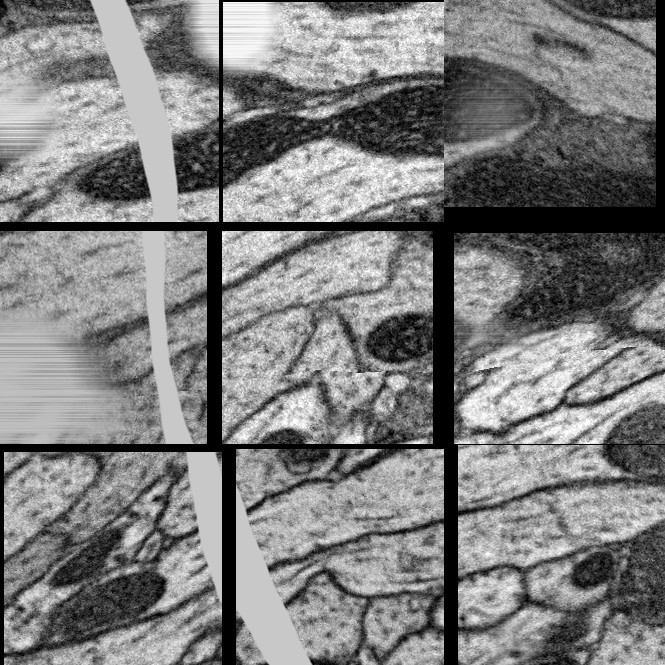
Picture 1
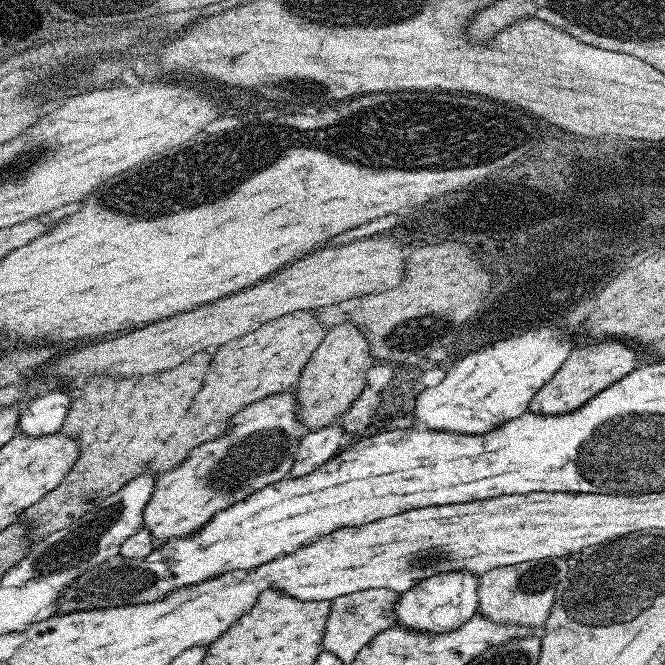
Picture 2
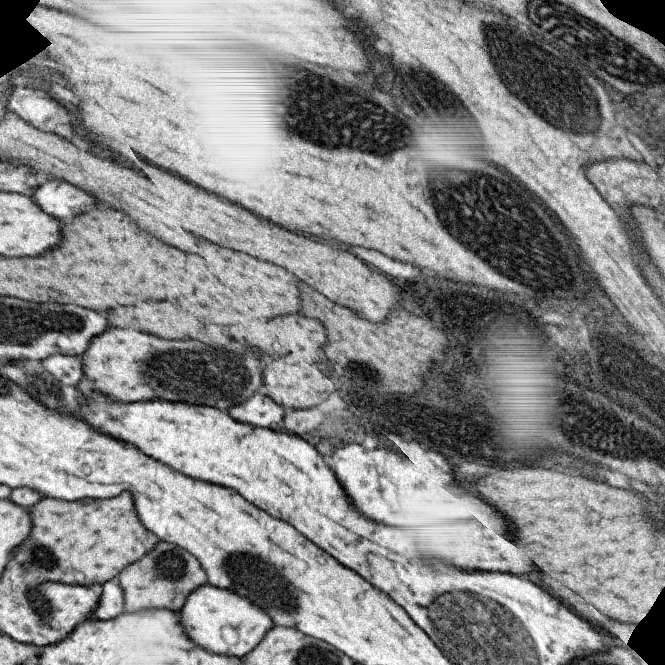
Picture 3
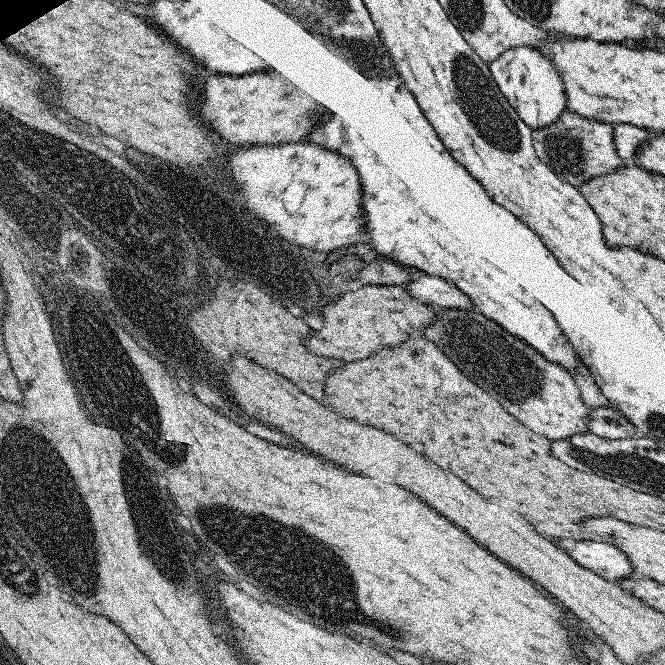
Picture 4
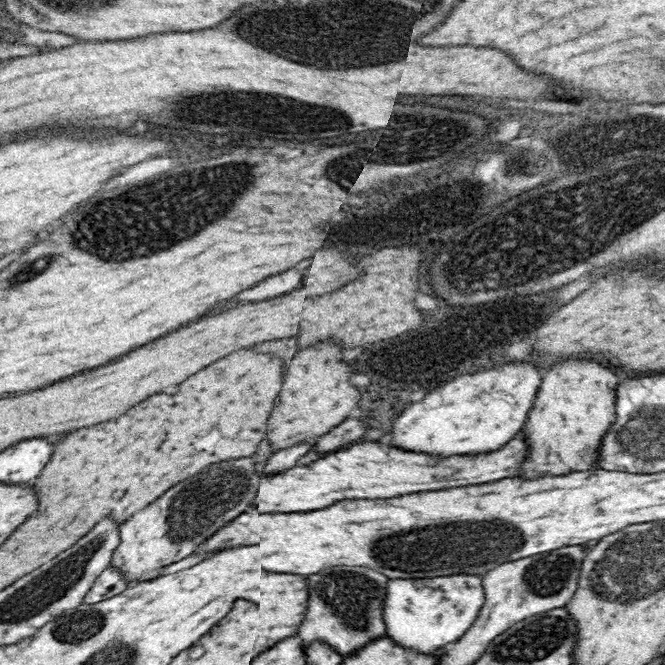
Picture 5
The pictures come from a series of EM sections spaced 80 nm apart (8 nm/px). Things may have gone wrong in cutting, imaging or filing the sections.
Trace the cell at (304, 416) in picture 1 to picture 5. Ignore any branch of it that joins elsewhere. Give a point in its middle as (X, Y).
(163, 532)

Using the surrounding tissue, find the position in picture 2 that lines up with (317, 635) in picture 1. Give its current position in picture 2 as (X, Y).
(275, 647)

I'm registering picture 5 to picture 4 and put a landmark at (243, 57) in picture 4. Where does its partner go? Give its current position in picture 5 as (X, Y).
(626, 397)

